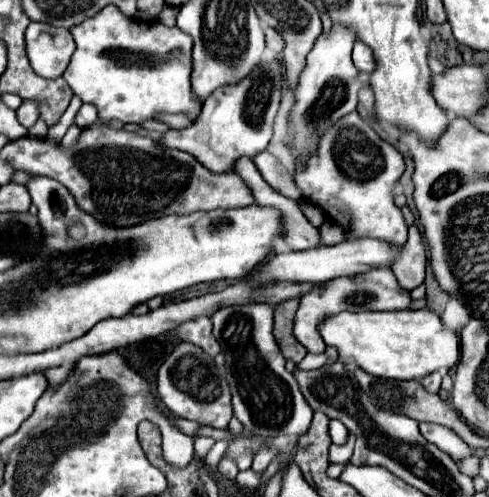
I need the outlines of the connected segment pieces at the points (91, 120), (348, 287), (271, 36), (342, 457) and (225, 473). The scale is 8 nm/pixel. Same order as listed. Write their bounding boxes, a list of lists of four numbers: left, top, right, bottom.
[[75,104,99,128],[293,268,411,354],[265,28,283,54],[329,432,355,462],[218,457,238,481]]

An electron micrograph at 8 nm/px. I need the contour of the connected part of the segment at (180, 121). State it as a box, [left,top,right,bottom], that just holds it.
[157,114,191,128]

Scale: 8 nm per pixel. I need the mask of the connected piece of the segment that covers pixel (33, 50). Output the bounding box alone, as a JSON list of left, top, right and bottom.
[25,22,75,78]

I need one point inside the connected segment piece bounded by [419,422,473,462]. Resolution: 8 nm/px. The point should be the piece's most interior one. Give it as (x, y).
(447, 440)

